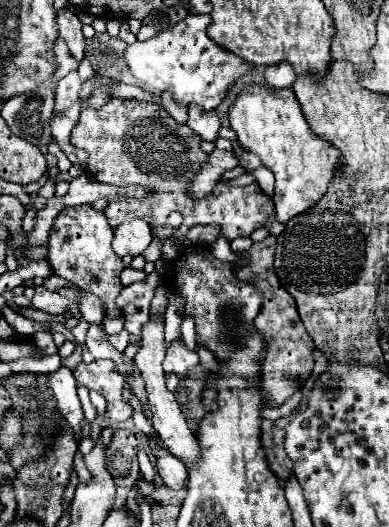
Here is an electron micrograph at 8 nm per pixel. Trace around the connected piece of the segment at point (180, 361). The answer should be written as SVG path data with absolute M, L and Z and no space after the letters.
M182 337L174 339L174 341L170 343L170 347L168 347L168 351L166 351L164 369L170 369L170 371L174 371L180 379L184 379L184 377L186 377L184 371L186 371L188 367L196 367L196 365L198 365L198 353L196 353L196 351L190 351L190 349L184 345Z

